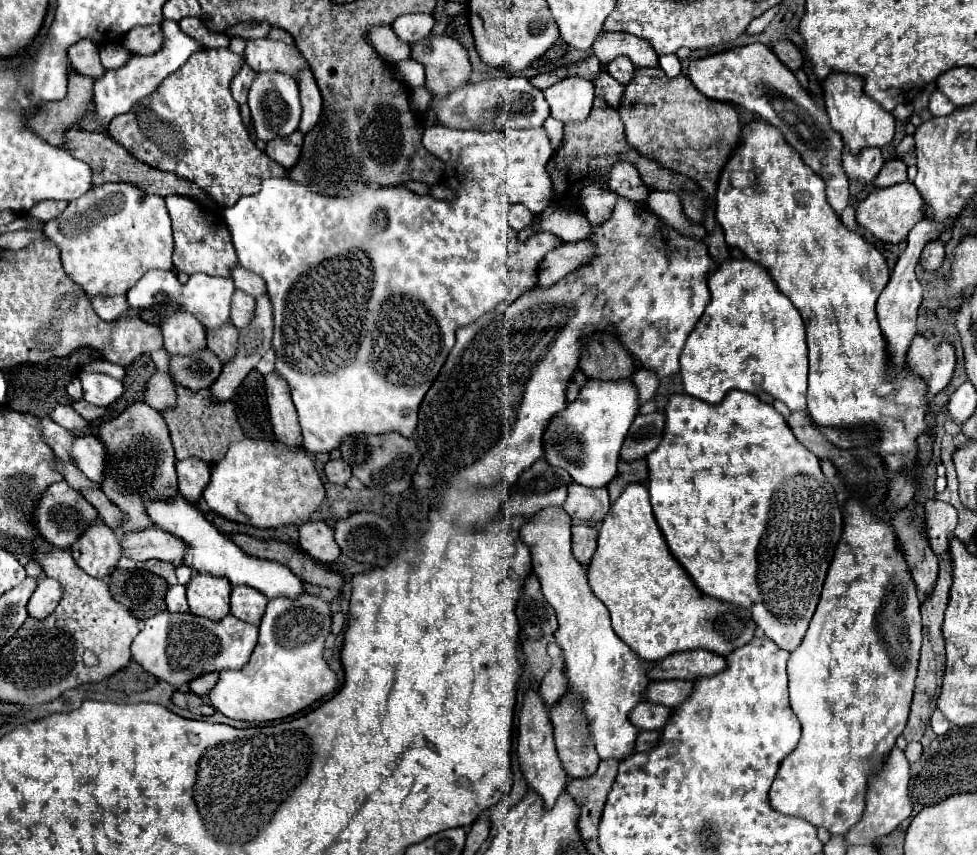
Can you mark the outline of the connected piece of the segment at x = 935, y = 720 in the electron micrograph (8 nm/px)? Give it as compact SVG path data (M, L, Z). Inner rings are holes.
M935 710L935 712L933 712L933 716L931 716L931 728L933 728L933 732L935 732L937 736L941 736L941 734L945 734L945 732L949 730L949 722L947 722L947 718L941 714L941 710Z

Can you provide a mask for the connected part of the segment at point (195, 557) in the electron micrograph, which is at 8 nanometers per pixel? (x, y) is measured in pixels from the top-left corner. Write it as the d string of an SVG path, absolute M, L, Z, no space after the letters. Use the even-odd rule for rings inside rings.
M175 496L167 500L147 500L145 510L157 528L167 530L169 534L183 540L185 544L183 564L189 566L191 570L201 574L211 574L211 576L223 576L231 582L231 586L251 586L263 592L269 600L279 596L299 598L299 594L303 594L303 580L291 574L287 566L279 562L265 562L261 558L251 558L249 554L243 554L243 550L239 550L239 546L235 546L235 542L231 542L227 534L217 530L217 526L211 526L205 514L189 500L183 500L183 496Z

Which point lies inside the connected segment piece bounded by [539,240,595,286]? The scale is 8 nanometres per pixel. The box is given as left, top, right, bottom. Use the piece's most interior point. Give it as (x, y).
(568, 257)

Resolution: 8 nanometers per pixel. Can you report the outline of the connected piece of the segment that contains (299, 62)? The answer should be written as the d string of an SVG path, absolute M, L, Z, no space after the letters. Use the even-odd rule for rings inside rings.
M269 38L263 40L245 40L245 54L247 64L255 72L283 72L289 76L297 76L299 70L303 70L303 56L297 50L291 50L291 46L283 42L275 42Z

